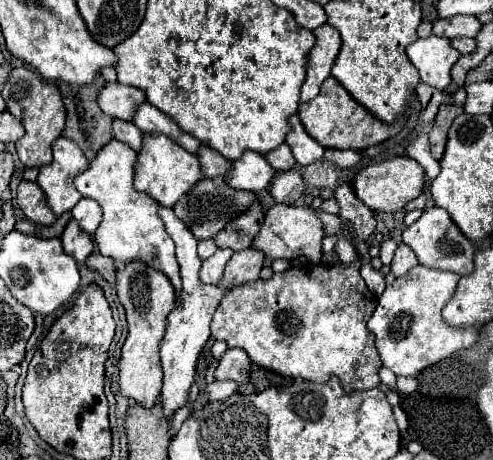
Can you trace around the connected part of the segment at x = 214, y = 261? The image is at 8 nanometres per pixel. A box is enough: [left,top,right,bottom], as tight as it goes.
[200,248,234,284]

